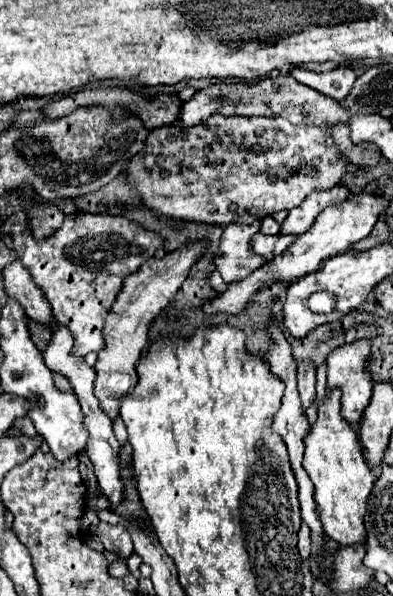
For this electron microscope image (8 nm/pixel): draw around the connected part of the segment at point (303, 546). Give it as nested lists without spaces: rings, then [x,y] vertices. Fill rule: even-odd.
[[[303,522],[301,524],[301,530],[299,530],[299,542],[297,542],[297,548],[301,558],[307,560],[309,558],[309,550],[311,550],[311,536],[309,536],[309,528],[307,524]]]

